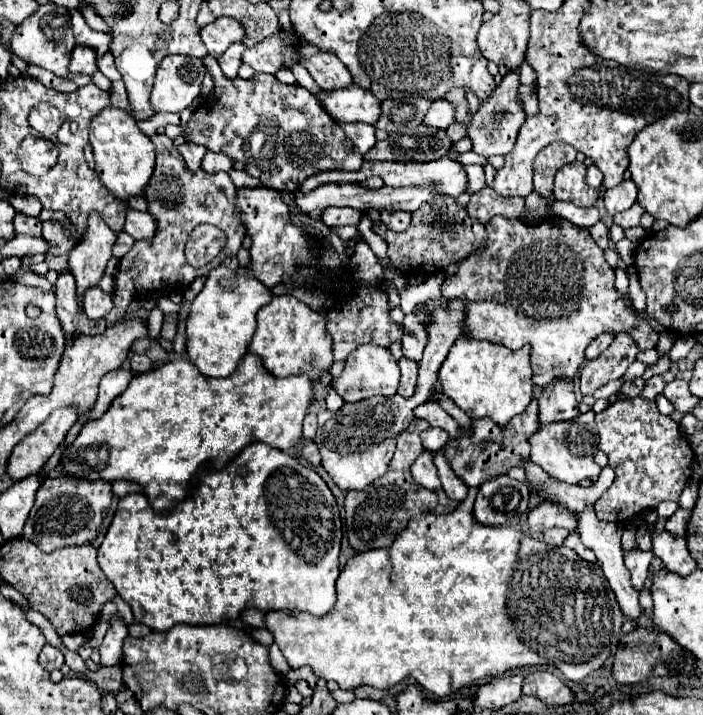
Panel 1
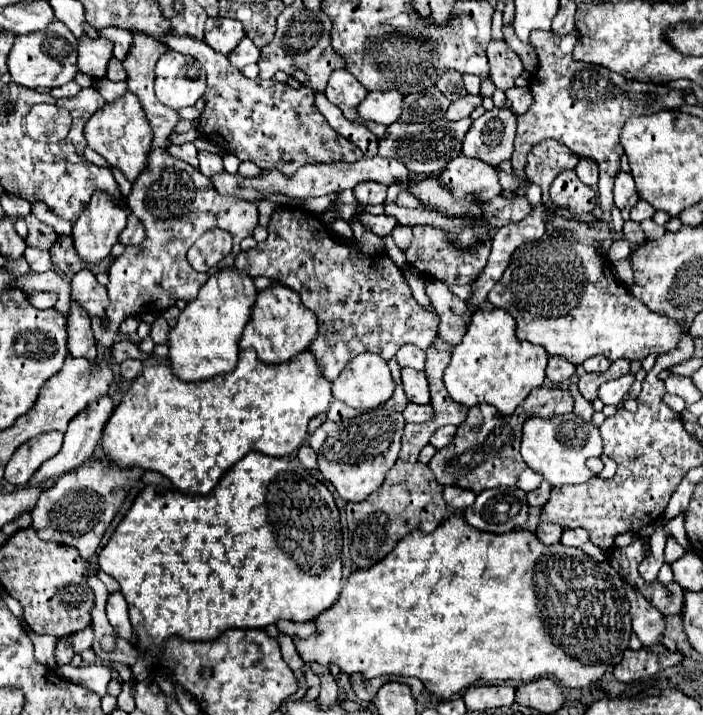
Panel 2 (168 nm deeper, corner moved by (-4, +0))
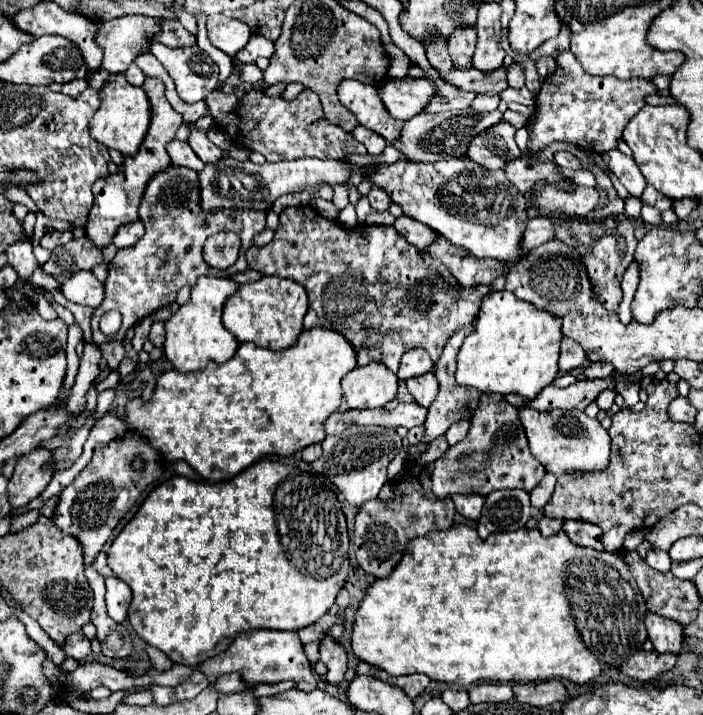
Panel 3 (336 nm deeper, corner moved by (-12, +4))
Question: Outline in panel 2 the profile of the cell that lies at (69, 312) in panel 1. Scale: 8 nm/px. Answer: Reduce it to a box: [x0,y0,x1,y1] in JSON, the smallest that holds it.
[66,300,96,358]

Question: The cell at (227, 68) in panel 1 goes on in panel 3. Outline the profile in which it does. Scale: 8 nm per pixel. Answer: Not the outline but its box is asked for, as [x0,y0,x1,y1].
[236,36,274,64]

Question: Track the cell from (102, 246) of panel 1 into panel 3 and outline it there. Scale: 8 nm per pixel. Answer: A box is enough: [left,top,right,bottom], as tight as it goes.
[86,78,182,248]

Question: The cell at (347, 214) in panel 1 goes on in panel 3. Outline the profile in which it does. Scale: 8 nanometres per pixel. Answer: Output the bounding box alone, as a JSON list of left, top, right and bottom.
[394,216,438,250]

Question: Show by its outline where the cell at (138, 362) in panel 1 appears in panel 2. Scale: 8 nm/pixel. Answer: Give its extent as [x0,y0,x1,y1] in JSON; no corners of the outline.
[120,360,142,380]

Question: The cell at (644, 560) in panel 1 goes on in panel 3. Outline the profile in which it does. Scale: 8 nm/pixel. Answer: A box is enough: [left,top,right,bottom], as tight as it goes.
[646,548,670,572]

